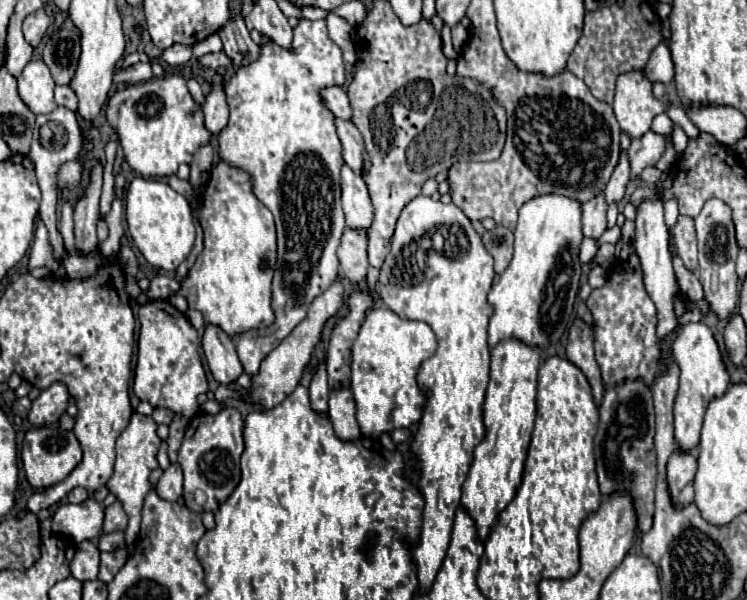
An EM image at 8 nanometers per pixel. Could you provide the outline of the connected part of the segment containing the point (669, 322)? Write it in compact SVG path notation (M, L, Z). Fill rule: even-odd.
M653 199L653 201L643 201L641 207L637 209L637 233L635 233L635 253L641 261L641 269L643 269L643 283L645 289L649 293L649 297L653 299L655 307L657 307L657 337L661 343L667 343L667 337L677 329L677 315L675 315L675 295L679 295L679 287L675 281L675 273L673 273L673 265L671 265L671 255L669 255L669 229L665 227L663 221L663 201L661 199Z

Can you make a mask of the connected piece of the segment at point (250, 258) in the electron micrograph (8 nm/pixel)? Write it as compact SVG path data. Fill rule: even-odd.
M219 161L219 165L211 171L209 181L205 183L203 203L199 207L199 221L205 233L205 249L181 283L181 295L187 297L189 307L199 309L205 317L205 323L215 323L231 339L251 329L271 327L271 323L275 323L275 313L271 309L271 279L277 257L275 225L271 211L253 195L249 175Z

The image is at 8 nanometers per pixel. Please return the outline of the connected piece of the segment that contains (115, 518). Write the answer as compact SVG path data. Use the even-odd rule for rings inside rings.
M115 501L111 507L105 509L105 525L103 525L103 531L105 533L125 531L125 527L127 527L127 513L123 511L123 505L119 501Z

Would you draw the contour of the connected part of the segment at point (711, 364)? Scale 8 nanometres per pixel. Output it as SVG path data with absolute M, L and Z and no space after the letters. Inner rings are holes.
M687 323L681 325L677 337L673 341L673 355L681 369L679 393L674 402L674 437L679 451L691 453L699 445L699 431L703 425L703 415L707 411L707 403L715 399L715 395L723 395L729 387L729 373L721 361L719 347L713 339L713 331L703 323Z

